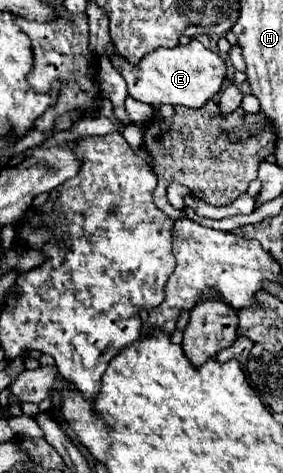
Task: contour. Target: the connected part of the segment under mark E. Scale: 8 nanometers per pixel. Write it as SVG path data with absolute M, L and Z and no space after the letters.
M192 39L188 45L178 45L172 49L160 47L144 55L138 63L128 63L120 53L110 57L112 65L128 83L128 93L148 105L184 105L184 107L202 107L208 99L220 91L222 81L226 79L226 65L220 55L206 49L198 39Z

